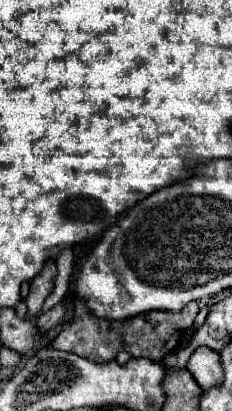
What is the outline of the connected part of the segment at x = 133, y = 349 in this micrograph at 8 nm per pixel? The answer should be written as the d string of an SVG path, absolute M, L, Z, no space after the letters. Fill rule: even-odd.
M77 302L73 322L67 322L63 326L63 330L51 342L51 346L57 348L57 350L73 352L73 354L83 356L83 358L87 358L91 362L109 362L121 350L127 350L133 358L163 360L167 354L171 354L173 350L177 350L183 328L191 328L197 312L199 312L197 302L189 302L181 312L153 310L153 312L145 312L141 316L123 320L123 322L111 322L111 320L95 318L85 308L83 302Z

